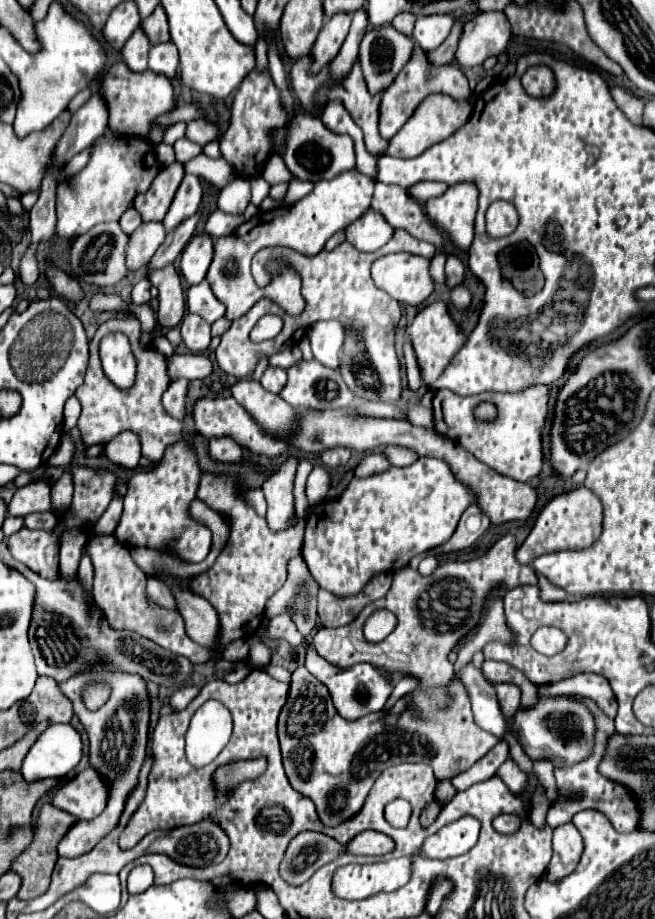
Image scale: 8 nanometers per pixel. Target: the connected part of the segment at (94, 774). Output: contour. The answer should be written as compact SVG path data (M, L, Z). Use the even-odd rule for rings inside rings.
M88 767L72 781L62 785L56 795L52 795L50 803L84 821L92 821L102 813L108 797L110 791L106 781L98 777L98 771L94 771L94 767Z

